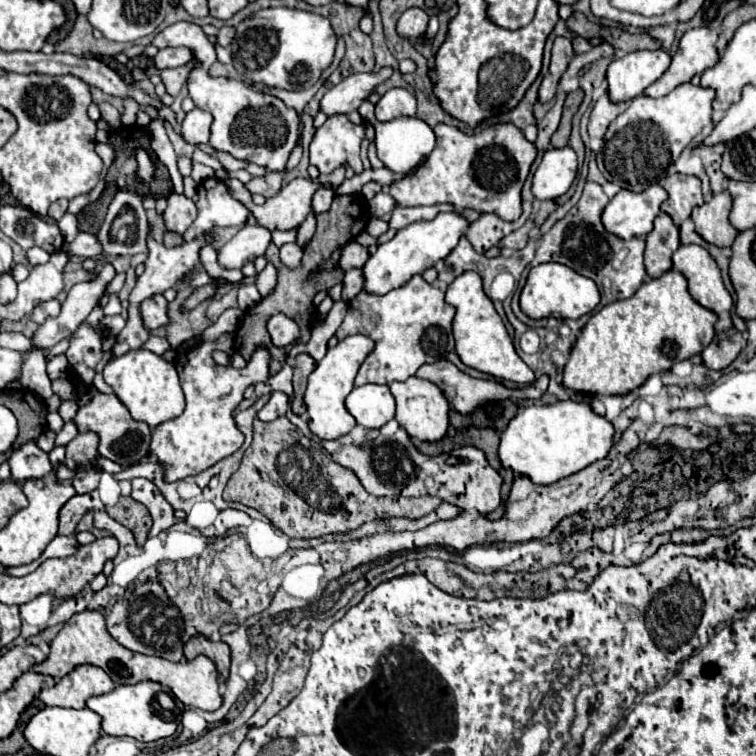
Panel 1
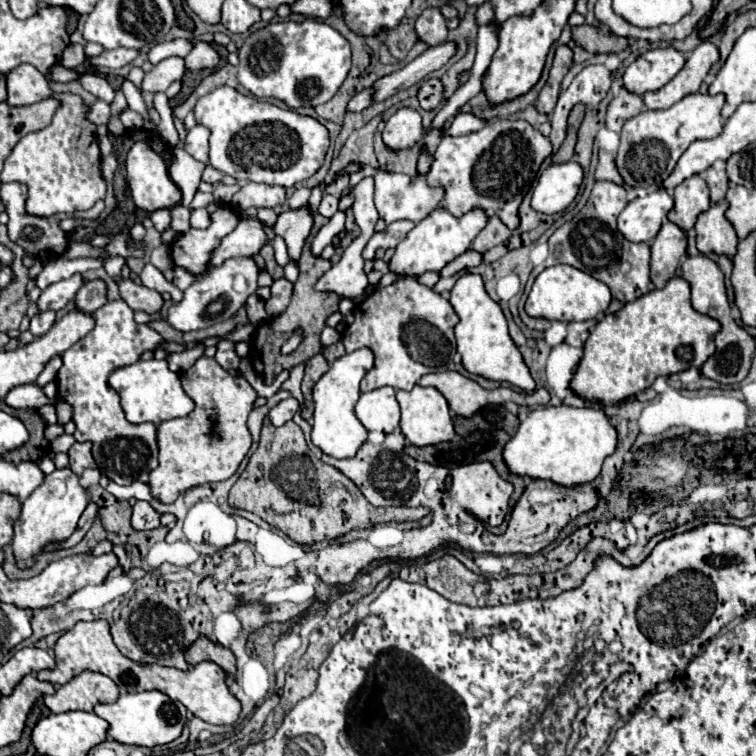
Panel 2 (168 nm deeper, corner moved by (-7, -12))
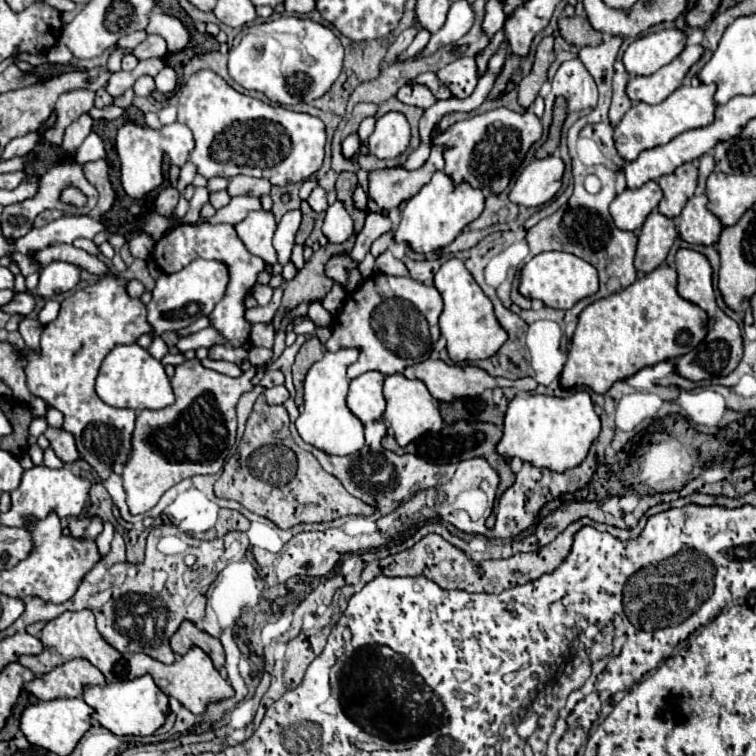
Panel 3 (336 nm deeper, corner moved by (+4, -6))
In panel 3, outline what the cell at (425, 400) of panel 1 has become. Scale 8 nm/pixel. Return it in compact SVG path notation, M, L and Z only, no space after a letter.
M393 374L385 378L383 394L387 400L385 424L395 430L395 440L399 446L407 446L411 440L419 438L425 432L437 432L443 426L443 418L437 408L437 400L429 394L427 386L421 380L409 380L403 374Z

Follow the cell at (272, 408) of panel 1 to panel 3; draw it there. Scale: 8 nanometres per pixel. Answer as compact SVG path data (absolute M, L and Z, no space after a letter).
M273 386L273 388L265 390L265 398L267 398L269 406L277 406L277 404L283 404L289 398L289 392L287 392L285 386Z

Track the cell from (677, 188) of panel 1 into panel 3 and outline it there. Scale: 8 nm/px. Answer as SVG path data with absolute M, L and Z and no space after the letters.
M693 164L679 166L673 174L661 176L659 186L663 190L663 200L659 202L659 212L667 218L677 218L685 202L693 196L697 188L697 168Z

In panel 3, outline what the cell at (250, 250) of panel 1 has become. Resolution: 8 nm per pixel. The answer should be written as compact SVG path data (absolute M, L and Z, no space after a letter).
M193 260L185 270L175 274L161 274L155 284L151 302L147 304L147 320L153 326L153 332L161 336L169 330L181 330L195 322L201 316L209 316L213 306L225 296L225 286L229 284L229 266L217 260Z

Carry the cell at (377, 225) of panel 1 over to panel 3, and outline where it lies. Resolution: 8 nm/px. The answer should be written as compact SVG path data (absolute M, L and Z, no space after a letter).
M391 232L379 236L379 238L373 242L373 246L370 248L370 253L373 254L373 256L379 256L383 250L387 250L387 246L389 246L391 242L393 242L393 234L391 234Z

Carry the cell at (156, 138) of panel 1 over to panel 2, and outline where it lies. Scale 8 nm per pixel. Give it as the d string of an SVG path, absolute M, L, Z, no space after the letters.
M206 208L192 210L190 224L192 224L192 228L208 228L210 226L210 214L208 214L208 210Z

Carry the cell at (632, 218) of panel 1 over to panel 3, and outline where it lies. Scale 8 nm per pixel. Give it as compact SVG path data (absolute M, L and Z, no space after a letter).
M651 180L641 188L635 188L635 190L627 188L623 194L619 194L611 202L609 212L619 230L639 232L645 218L657 208L661 198L663 198L663 192L659 184Z

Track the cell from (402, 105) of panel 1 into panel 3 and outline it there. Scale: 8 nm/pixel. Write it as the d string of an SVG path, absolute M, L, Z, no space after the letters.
M387 112L375 124L373 134L369 136L369 152L381 160L393 160L403 154L409 146L411 126L401 112Z

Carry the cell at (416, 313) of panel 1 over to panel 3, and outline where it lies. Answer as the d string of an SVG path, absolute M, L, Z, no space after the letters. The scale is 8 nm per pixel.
M373 274L357 290L347 294L339 312L333 316L327 350L359 350L359 360L347 370L351 380L369 370L377 370L385 376L403 374L405 366L413 366L431 356L439 340L441 310L443 300L437 288L429 288L413 278Z

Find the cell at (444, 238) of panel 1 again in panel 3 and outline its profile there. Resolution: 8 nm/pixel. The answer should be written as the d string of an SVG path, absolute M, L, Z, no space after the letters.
M435 172L431 182L427 182L417 196L413 196L401 216L399 226L393 230L395 242L405 242L413 252L429 254L433 250L441 250L451 244L461 230L471 224L483 212L485 194L481 190L473 190L469 184L455 186L445 172Z

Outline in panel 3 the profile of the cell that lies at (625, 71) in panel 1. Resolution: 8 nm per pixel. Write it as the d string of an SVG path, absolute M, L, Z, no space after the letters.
M659 30L655 34L637 38L623 54L623 64L629 76L649 76L677 58L685 48L685 34L681 30Z

